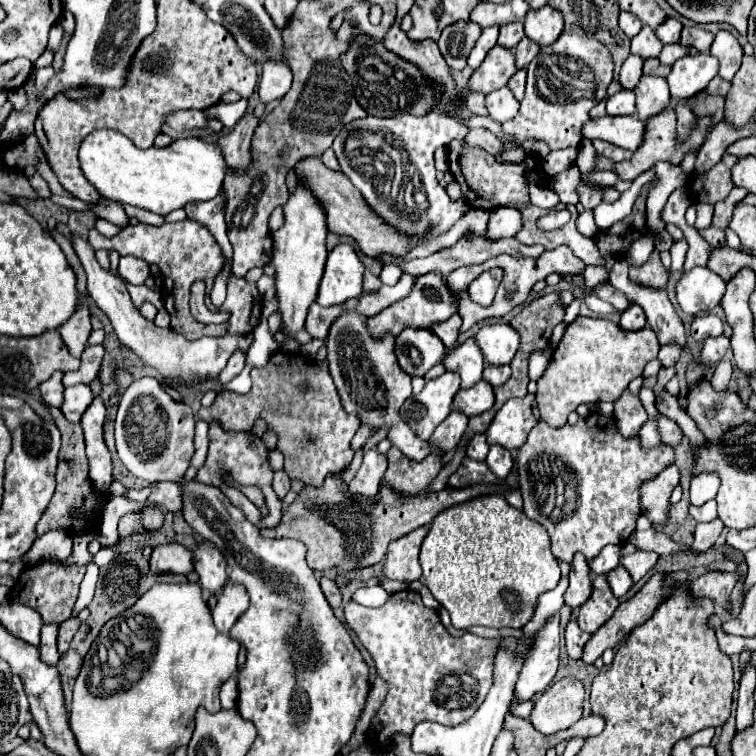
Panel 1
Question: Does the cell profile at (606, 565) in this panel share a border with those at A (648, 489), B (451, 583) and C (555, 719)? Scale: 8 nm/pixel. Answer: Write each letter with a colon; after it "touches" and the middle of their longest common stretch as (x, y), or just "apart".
A: apart
B: apart
C: apart

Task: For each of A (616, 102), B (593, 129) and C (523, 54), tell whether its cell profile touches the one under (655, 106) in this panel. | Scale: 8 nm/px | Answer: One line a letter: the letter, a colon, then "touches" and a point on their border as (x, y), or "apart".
A: touches (634, 102)
B: touches (639, 118)
C: apart

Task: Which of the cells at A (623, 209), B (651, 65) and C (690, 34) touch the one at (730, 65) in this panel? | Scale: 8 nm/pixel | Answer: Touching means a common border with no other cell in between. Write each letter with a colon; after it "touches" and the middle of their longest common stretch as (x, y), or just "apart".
A: apart
B: apart
C: touches (711, 43)

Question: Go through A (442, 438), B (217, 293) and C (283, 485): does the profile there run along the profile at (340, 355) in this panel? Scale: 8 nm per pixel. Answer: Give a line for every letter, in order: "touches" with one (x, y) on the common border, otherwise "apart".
A: touches (430, 445)
B: apart
C: apart

